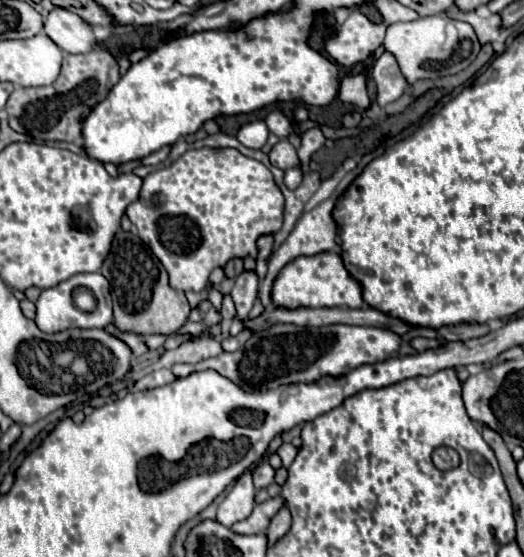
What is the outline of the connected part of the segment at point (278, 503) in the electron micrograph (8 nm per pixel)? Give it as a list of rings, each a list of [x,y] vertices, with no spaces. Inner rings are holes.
[[[269,498],[261,504],[255,504],[253,512],[249,518],[237,522],[231,526],[233,532],[237,534],[259,534],[259,532],[265,532],[271,518],[279,512],[279,508],[283,506],[283,500],[281,498]]]

